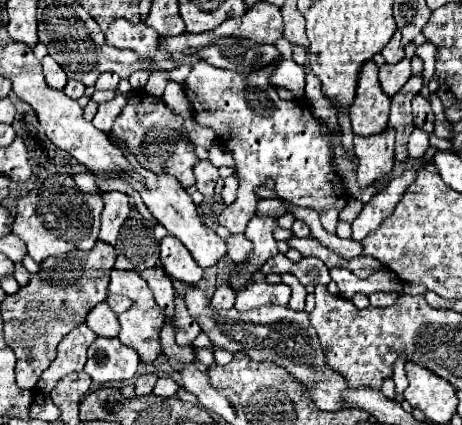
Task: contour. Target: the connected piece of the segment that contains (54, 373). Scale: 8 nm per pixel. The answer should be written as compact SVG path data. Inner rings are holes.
M80 324L70 334L66 334L64 340L58 344L56 358L42 372L36 388L40 392L52 392L52 388L66 374L80 372L84 368L84 364L86 364L86 350L94 342L94 338L96 338L96 334L86 324Z

